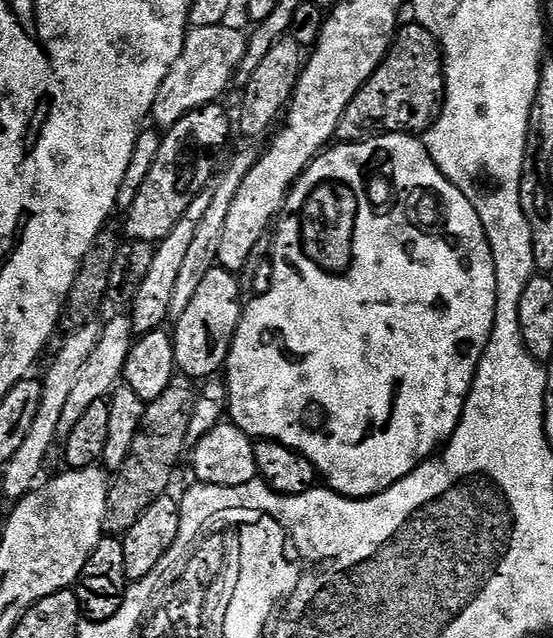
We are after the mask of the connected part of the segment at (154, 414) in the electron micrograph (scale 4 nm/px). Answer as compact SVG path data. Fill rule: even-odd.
M177 373L170 380L166 392L147 403L142 416L142 424L134 436L134 444L130 444L130 456L120 470L115 471L108 488L106 500L106 516L104 517L104 534L123 536L134 524L138 524L142 512L154 504L154 500L165 497L169 493L168 485L176 474L176 465L180 457L185 457L189 445L188 429L190 416L194 416L194 404L198 397L198 386L191 378Z

